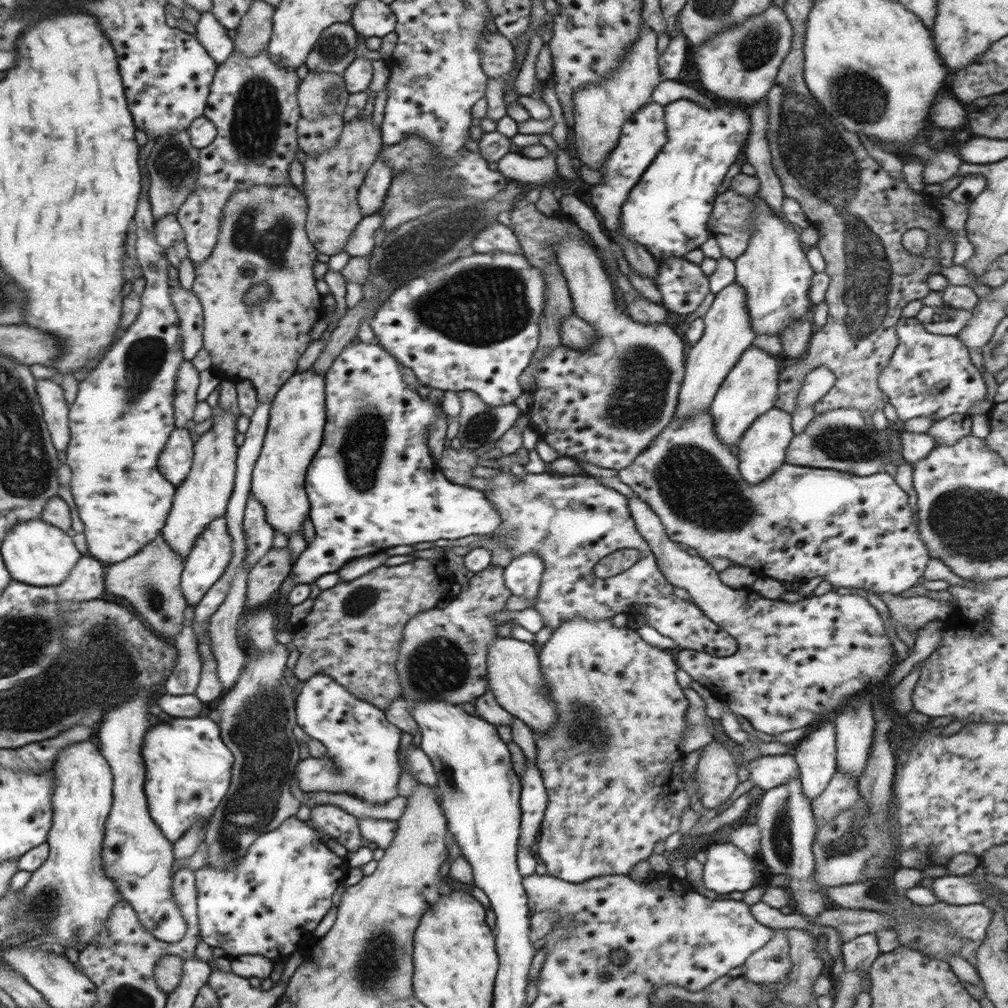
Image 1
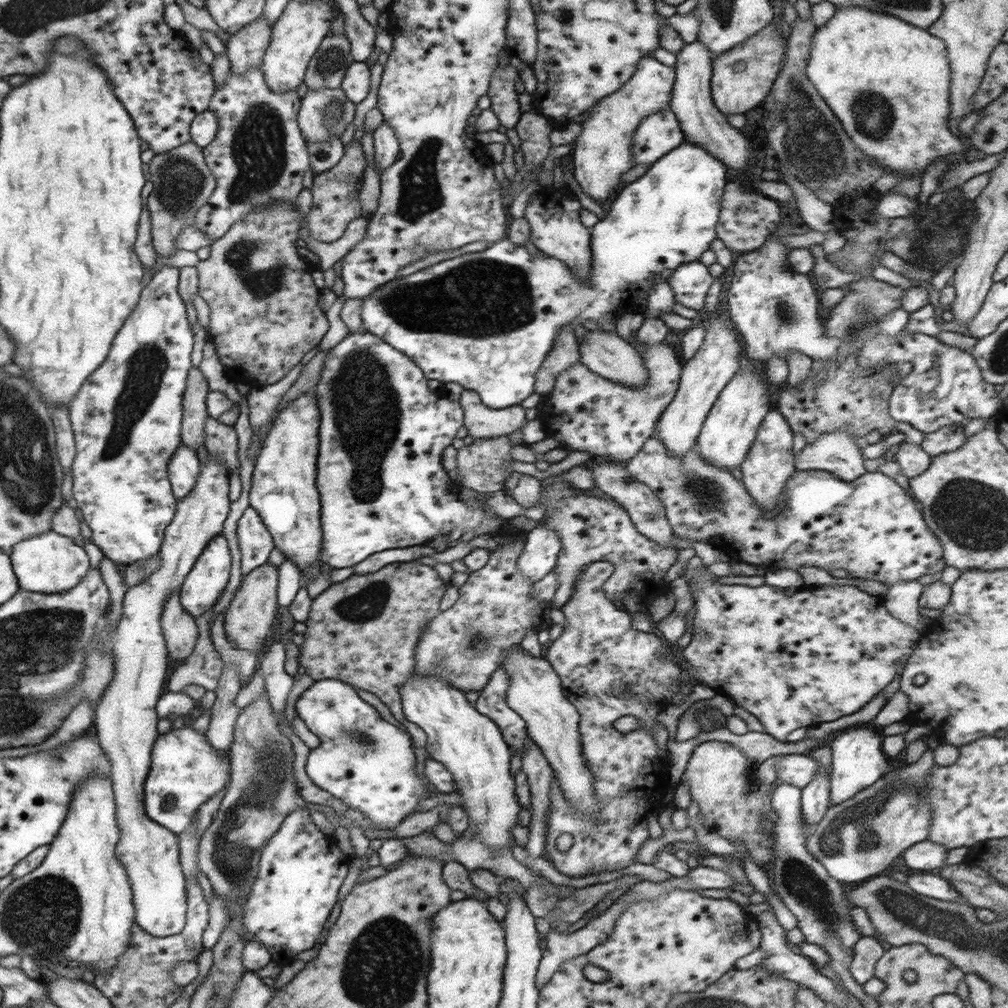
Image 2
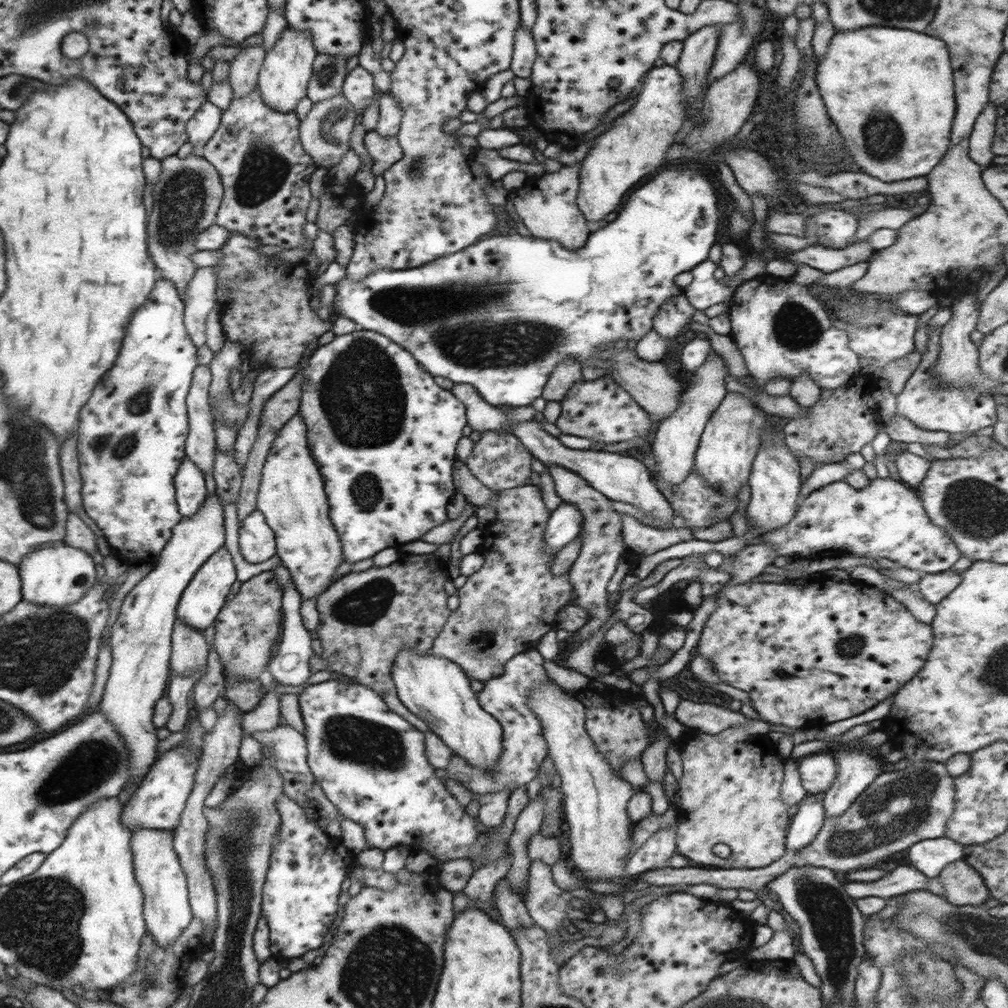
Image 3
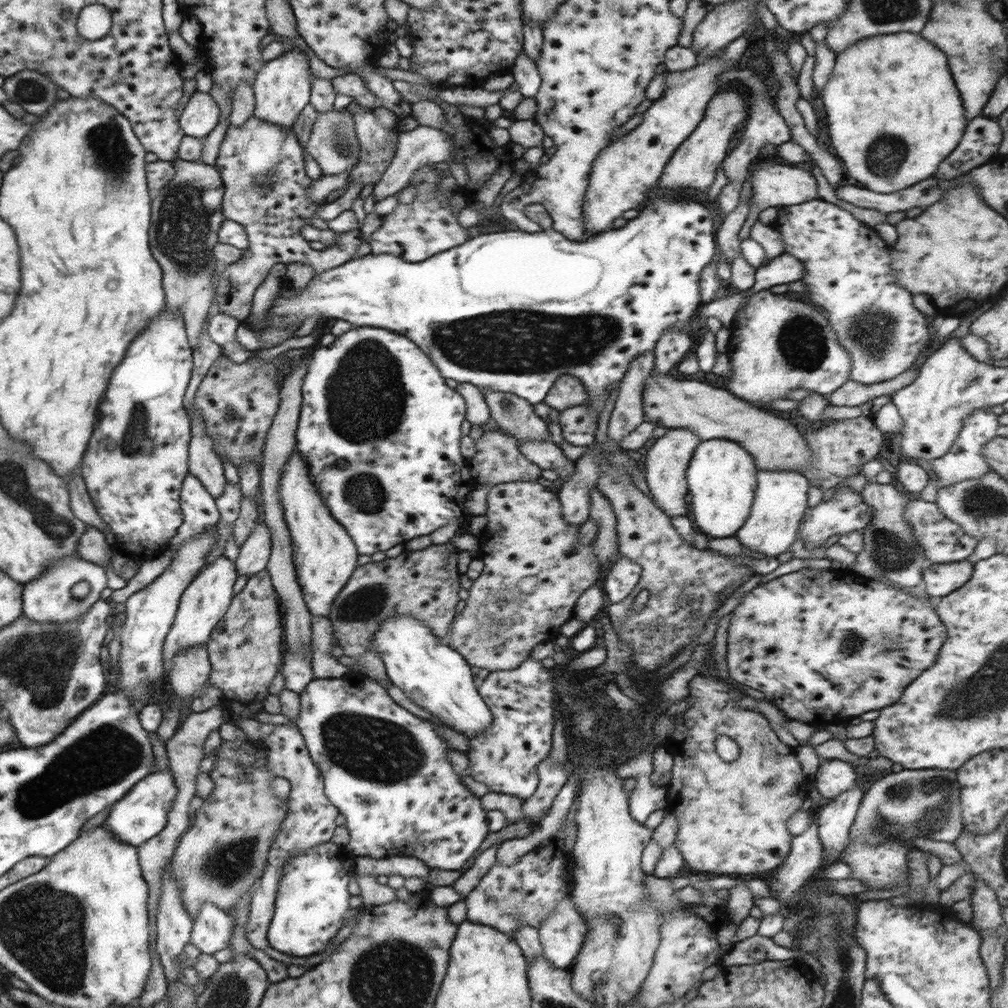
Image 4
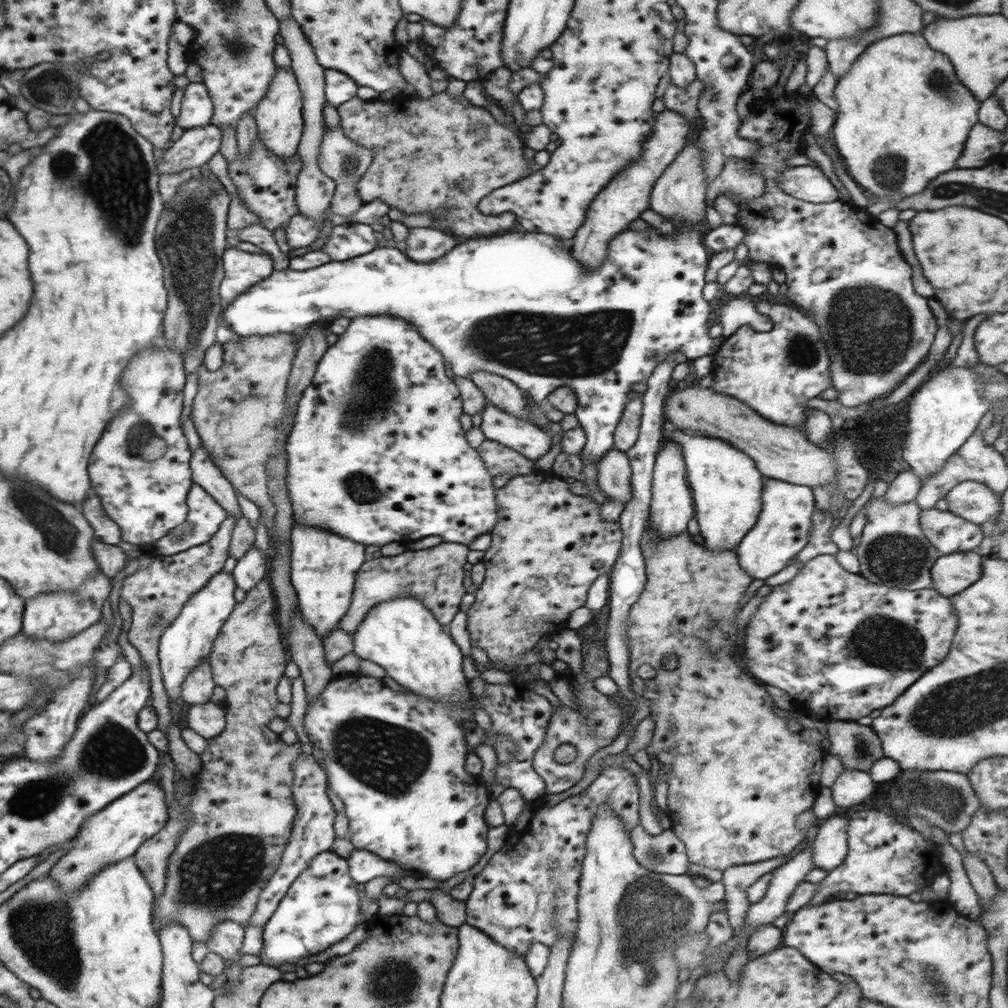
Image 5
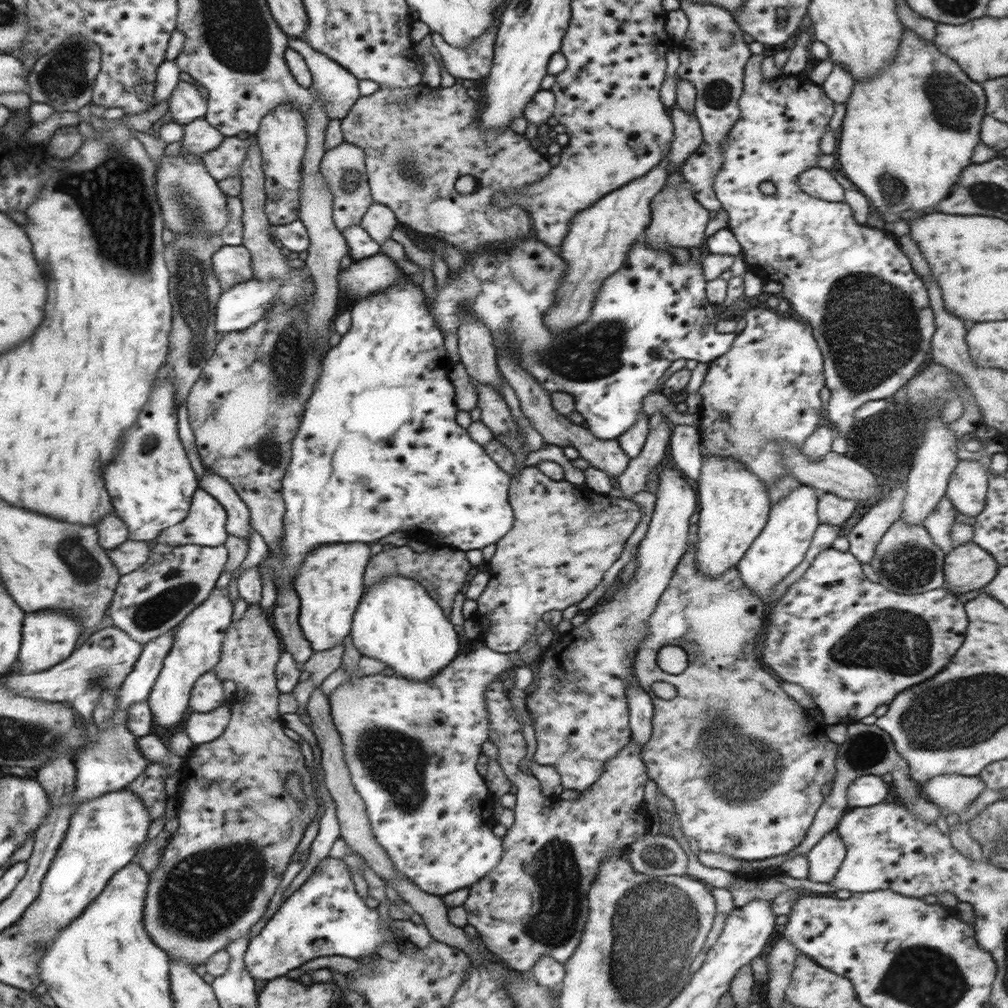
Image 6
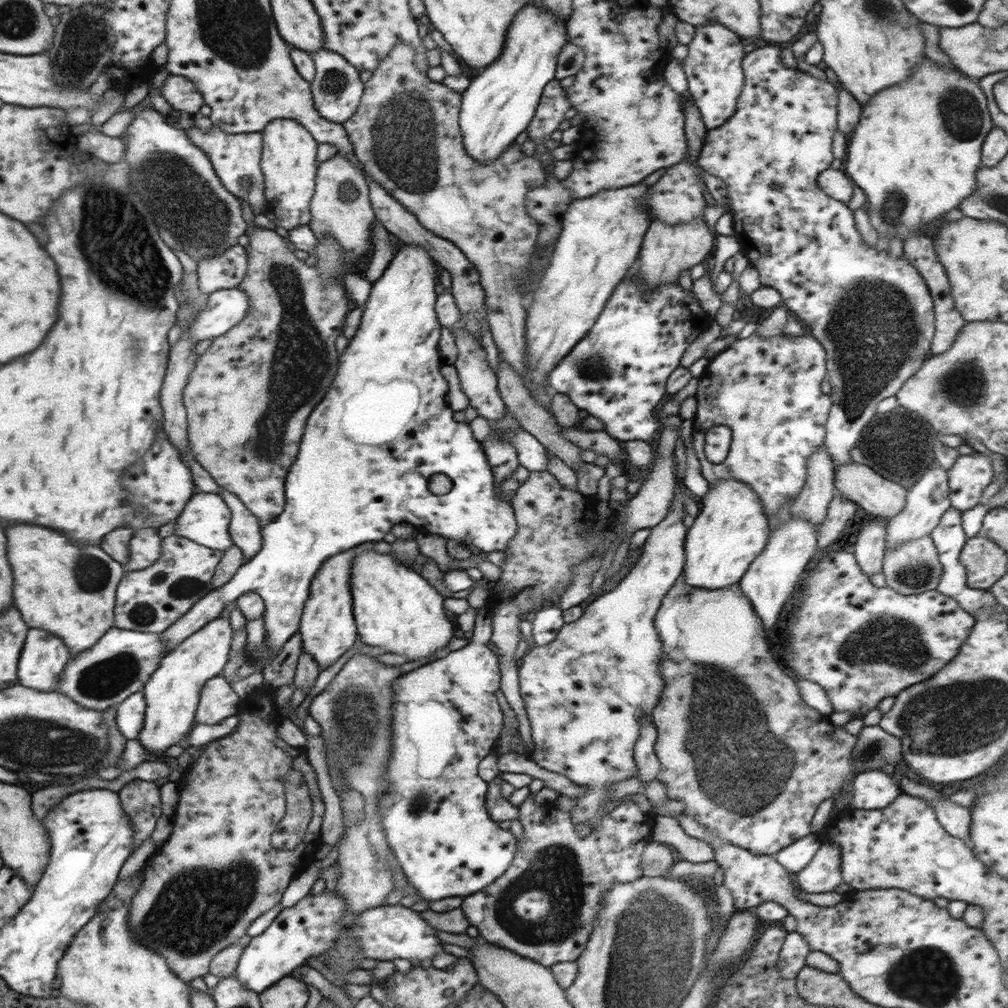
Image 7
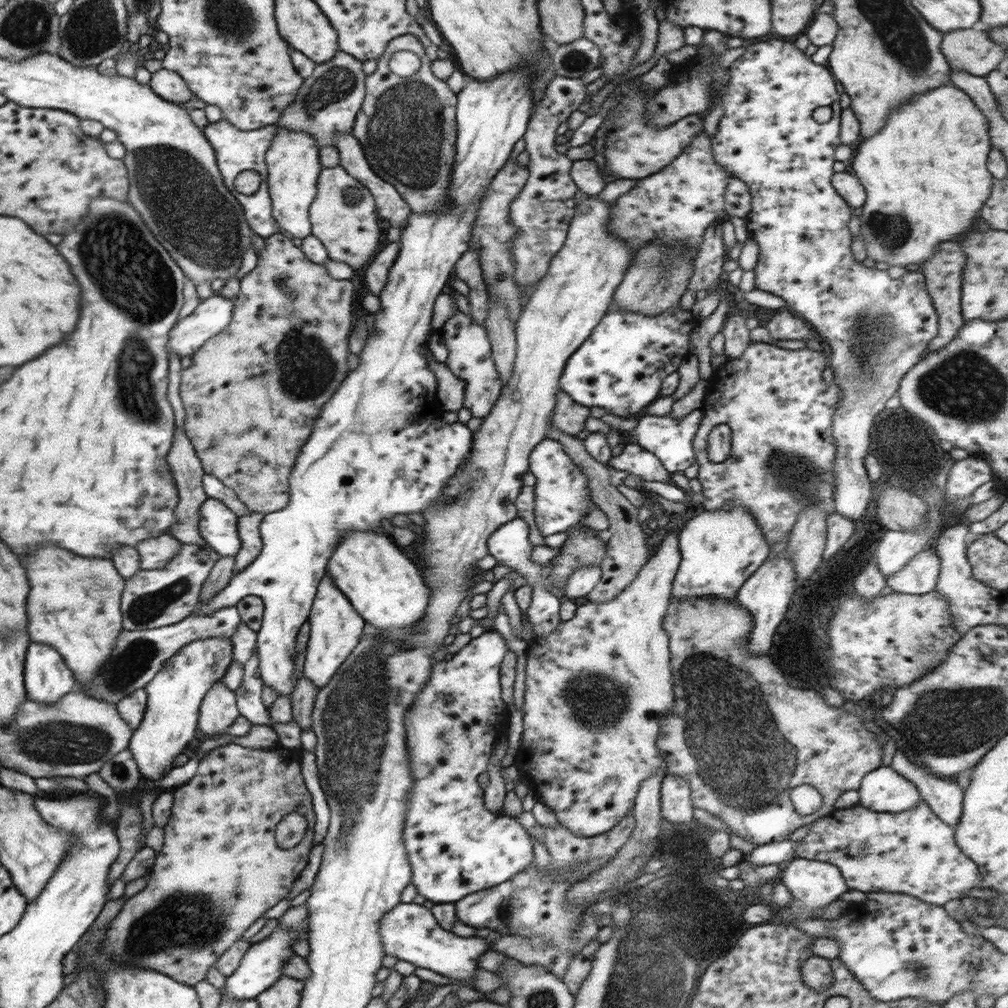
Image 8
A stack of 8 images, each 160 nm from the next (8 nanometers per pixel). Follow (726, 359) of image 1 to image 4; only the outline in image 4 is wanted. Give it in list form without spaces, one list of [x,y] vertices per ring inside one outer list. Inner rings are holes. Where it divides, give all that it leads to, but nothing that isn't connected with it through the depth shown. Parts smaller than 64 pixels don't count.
[[[675,428],[668,429],[663,437],[656,439],[652,444],[649,454],[646,454],[643,471],[645,474],[646,482],[652,496],[656,500],[654,504],[662,509],[670,518],[675,516],[685,516],[688,512],[686,507],[686,499],[688,499],[688,485],[686,478],[686,471],[691,461],[695,448],[701,443],[700,437],[692,432],[690,429]]]

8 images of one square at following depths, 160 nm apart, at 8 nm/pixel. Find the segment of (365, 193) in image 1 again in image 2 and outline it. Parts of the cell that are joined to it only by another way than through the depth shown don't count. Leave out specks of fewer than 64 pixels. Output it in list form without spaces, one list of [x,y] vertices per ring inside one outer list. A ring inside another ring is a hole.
[[[384,122],[372,132],[374,139],[374,168],[382,173],[400,157],[399,142],[394,129]]]

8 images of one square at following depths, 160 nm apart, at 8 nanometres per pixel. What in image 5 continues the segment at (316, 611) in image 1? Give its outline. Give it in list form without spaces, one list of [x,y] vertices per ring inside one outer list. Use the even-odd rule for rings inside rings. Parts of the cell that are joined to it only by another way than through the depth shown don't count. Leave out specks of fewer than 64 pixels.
[[[442,541],[435,547],[417,551],[405,550],[403,553],[389,557],[370,557],[362,563],[356,573],[352,600],[339,628],[346,634],[354,635],[368,611],[379,602],[411,596],[419,600],[446,627],[459,610],[463,596],[469,591],[464,586],[464,564],[470,549],[465,544]]]

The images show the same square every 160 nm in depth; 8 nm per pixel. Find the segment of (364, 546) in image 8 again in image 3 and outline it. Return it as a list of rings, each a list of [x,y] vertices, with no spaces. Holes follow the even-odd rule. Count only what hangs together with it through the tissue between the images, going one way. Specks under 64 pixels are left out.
[[[405,648],[397,654],[391,674],[402,704],[420,717],[454,755],[462,756],[474,768],[494,769],[503,750],[501,724],[480,706],[477,693],[470,687],[471,679],[455,662]]]

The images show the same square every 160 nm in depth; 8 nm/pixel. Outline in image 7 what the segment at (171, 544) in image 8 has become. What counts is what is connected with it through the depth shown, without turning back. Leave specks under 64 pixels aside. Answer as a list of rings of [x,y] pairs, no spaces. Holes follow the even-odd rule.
[[[154,527],[137,530],[129,542],[128,562],[125,562],[126,572],[148,568],[160,558],[161,536]]]

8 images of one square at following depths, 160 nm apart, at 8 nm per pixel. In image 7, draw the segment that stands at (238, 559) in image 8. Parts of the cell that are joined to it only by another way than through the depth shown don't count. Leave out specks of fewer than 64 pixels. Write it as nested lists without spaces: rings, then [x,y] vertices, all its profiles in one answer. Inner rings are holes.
[[[219,487],[219,495],[231,510],[229,533],[234,545],[243,552],[244,559],[250,560],[260,549],[263,543],[260,523],[244,503],[233,492]]]

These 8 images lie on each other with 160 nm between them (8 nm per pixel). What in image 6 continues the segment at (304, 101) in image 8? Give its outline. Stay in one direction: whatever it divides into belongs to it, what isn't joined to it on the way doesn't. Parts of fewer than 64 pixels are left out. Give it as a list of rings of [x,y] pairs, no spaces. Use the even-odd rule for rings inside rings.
[[[289,37],[288,44],[304,58],[313,76],[312,87],[320,93],[326,114],[330,119],[342,120],[361,97],[358,91],[359,80],[337,62],[314,51],[306,41]]]

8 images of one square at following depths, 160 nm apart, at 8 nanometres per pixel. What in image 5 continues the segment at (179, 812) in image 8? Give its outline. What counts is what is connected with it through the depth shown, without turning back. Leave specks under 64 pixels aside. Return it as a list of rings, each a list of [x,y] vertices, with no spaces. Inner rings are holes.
[[[269,576],[264,577],[256,586],[250,589],[242,602],[236,602],[233,611],[230,616],[226,619],[226,622],[222,625],[220,634],[214,639],[211,653],[208,655],[208,661],[211,664],[211,671],[213,674],[213,681],[216,685],[222,686],[226,691],[225,703],[225,719],[226,726],[224,731],[215,738],[208,740],[208,747],[206,751],[199,755],[200,762],[202,762],[200,774],[198,774],[199,782],[194,784],[194,791],[192,793],[192,801],[184,809],[185,815],[187,816],[187,827],[181,834],[181,838],[177,841],[175,849],[169,856],[168,871],[166,871],[166,883],[165,889],[162,893],[159,902],[154,902],[154,915],[161,920],[161,928],[157,932],[163,929],[165,924],[176,921],[182,926],[185,926],[190,933],[192,942],[206,942],[211,937],[211,930],[214,925],[217,925],[223,920],[233,920],[238,924],[248,926],[250,917],[256,908],[259,894],[268,880],[272,878],[274,872],[278,870],[280,866],[280,859],[285,849],[286,843],[289,841],[291,835],[291,828],[293,820],[296,814],[296,805],[294,805],[294,798],[291,791],[291,786],[294,780],[294,771],[292,766],[296,762],[296,758],[302,753],[301,745],[299,742],[289,746],[283,743],[280,739],[276,741],[270,741],[263,733],[264,728],[268,727],[268,723],[272,718],[276,717],[275,708],[279,700],[277,699],[277,685],[280,679],[283,677],[286,665],[290,661],[288,650],[282,644],[282,638],[280,638],[280,626],[276,618],[276,598],[271,587]]]

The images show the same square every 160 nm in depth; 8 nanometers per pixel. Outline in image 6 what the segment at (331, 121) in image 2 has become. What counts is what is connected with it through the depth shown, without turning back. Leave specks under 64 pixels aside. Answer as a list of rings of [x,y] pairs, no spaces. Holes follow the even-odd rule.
[[[342,141],[324,153],[321,173],[333,194],[333,221],[336,228],[342,232],[348,227],[359,225],[369,206],[374,203],[367,181],[365,152],[353,144]]]

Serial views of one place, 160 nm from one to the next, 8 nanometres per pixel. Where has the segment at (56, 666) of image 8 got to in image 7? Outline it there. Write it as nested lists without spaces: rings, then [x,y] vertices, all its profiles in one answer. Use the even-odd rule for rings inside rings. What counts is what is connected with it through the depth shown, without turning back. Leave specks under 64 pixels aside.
[[[29,628],[17,662],[17,680],[42,692],[55,691],[72,654],[56,636],[41,628]]]

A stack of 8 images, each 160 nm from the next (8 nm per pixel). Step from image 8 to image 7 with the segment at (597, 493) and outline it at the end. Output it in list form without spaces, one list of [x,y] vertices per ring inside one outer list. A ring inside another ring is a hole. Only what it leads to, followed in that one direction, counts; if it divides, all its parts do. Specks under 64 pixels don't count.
[[[501,356],[496,374],[500,397],[507,406],[507,410],[515,416],[522,429],[535,436],[540,444],[543,444],[554,456],[561,458],[571,469],[576,470],[586,463],[580,456],[582,448],[565,439],[565,436],[561,433],[562,427],[556,422],[554,416],[531,396],[528,389],[524,386],[523,379]]]

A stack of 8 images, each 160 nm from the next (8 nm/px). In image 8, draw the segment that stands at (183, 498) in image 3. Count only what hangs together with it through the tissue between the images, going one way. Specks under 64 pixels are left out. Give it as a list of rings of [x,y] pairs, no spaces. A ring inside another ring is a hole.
[[[207,497],[199,508],[199,517],[198,531],[200,531],[200,536],[205,540],[207,546],[214,549],[220,557],[235,557],[241,547],[240,535],[238,535],[237,514],[223,502]]]

